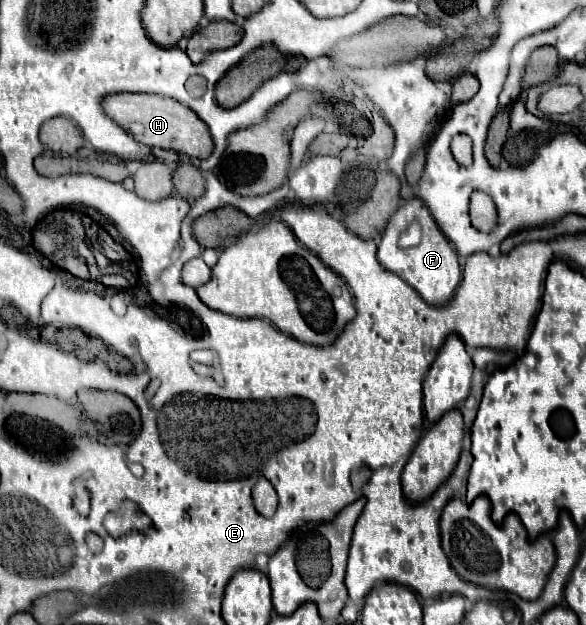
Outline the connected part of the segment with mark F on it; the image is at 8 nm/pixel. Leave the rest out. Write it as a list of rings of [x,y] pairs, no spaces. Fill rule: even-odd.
[[[421,198],[405,200],[399,206],[399,210],[391,216],[385,232],[381,234],[377,258],[379,258],[379,262],[383,264],[385,270],[389,270],[389,272],[397,274],[399,278],[403,278],[429,304],[445,304],[455,294],[455,288],[461,282],[461,266],[459,266],[457,250],[443,236],[443,232],[435,224],[433,216],[429,214],[429,210],[427,210],[427,206],[423,204]],[[413,220],[417,220],[421,224],[421,228],[423,228],[421,242],[417,246],[413,246],[413,248],[399,248],[399,236],[407,230],[407,226]]]

